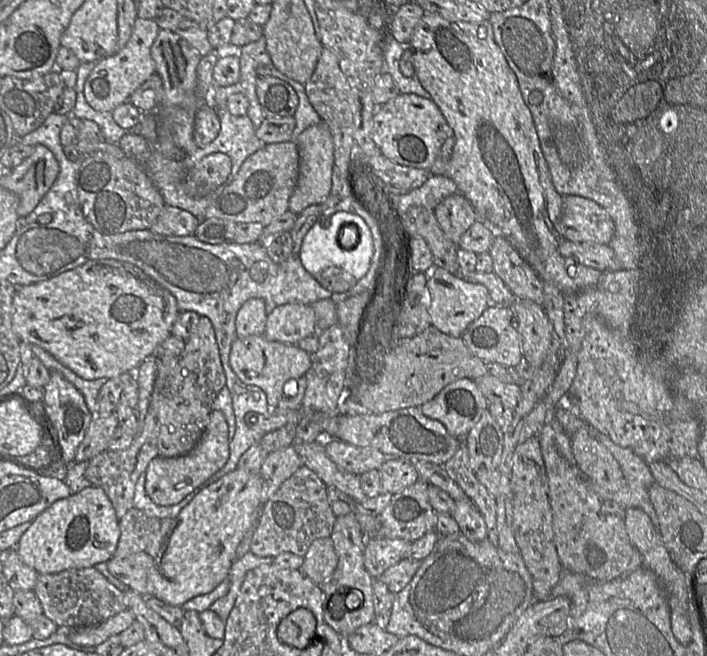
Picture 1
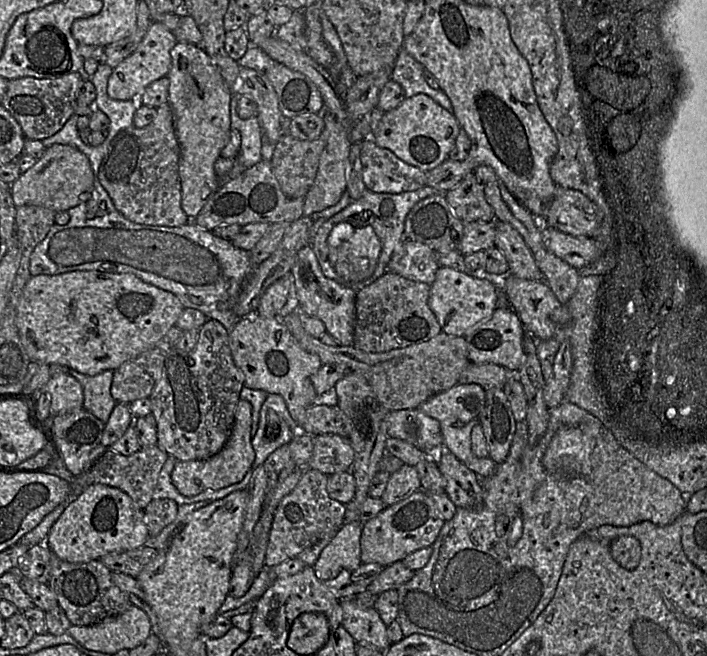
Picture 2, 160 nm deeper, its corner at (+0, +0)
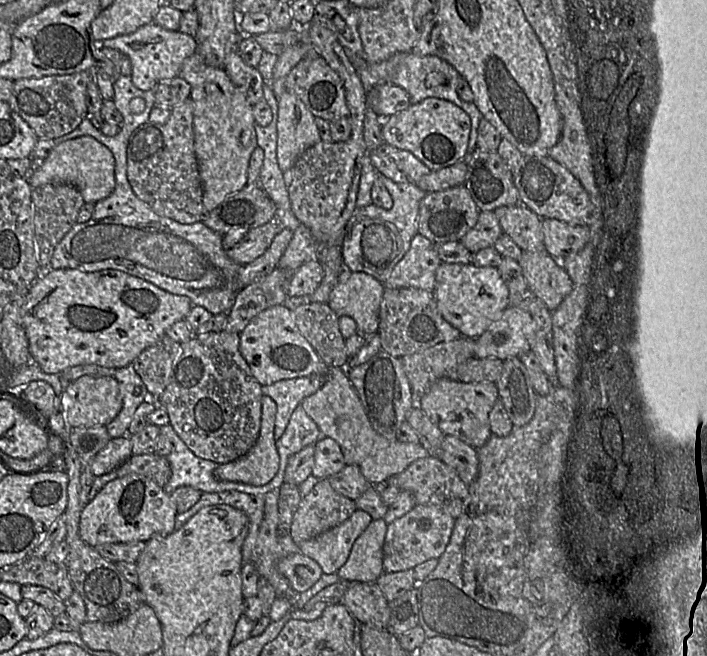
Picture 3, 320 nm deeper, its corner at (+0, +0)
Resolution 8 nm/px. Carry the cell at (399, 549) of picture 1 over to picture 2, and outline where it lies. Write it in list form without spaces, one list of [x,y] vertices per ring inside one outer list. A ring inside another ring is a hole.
[[[362,563],[356,570],[342,571],[336,578],[324,581],[324,584],[338,600],[353,598],[367,590],[383,569],[377,563]]]

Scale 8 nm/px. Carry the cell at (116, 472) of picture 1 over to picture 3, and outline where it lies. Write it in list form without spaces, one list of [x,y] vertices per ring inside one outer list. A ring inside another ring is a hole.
[[[153,454],[132,455],[116,468],[117,478],[139,474],[154,481],[163,488],[171,475],[171,468],[165,456]]]

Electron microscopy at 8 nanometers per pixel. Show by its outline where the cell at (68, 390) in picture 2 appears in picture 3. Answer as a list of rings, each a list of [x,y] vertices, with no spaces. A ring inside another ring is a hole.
[[[81,376],[66,383],[63,393],[64,417],[70,427],[107,425],[123,404],[114,377]]]

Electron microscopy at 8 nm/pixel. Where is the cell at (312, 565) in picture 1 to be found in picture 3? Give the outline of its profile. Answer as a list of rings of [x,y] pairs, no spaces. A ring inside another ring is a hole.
[[[384,518],[372,520],[354,542],[345,564],[336,572],[341,580],[349,582],[375,582],[383,573],[383,545],[388,523]]]

